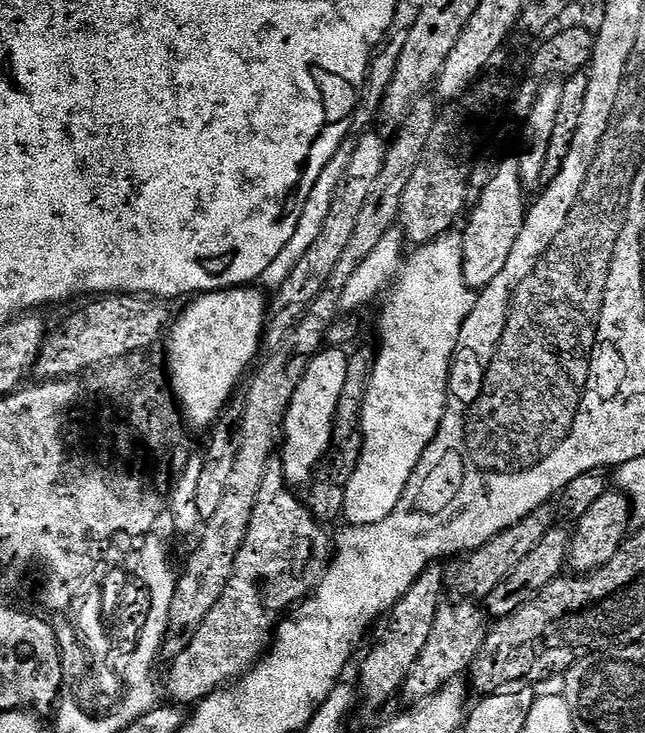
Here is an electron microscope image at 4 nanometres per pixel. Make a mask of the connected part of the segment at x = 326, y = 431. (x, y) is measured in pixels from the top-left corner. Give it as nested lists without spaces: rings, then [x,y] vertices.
[[[325,347],[317,352],[308,363],[306,374],[290,402],[282,459],[284,477],[293,486],[304,484],[309,479],[308,484],[317,475],[316,467],[323,462],[324,455],[334,445],[335,414],[338,410],[338,398],[342,395],[342,385],[346,383],[348,357],[349,353],[344,348]]]

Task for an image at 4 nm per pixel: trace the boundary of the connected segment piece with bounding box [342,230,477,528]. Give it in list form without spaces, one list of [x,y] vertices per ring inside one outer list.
[[[394,230],[390,234],[386,234],[386,238],[382,238],[382,242],[378,242],[374,254],[370,254],[370,258],[366,258],[366,262],[362,262],[362,266],[358,266],[358,270],[354,270],[354,278],[350,278],[342,301],[345,309],[360,308],[363,304],[370,303],[391,280],[396,280],[388,292],[388,297],[384,300],[384,305],[380,308],[380,344],[378,343],[376,348],[376,365],[372,371],[372,381],[366,390],[366,402],[362,408],[364,446],[358,460],[358,466],[352,475],[352,481],[345,486],[345,504],[342,516],[344,520],[348,519],[347,523],[354,528],[374,526],[378,522],[382,522],[382,518],[390,518],[394,506],[398,506],[398,502],[402,498],[402,490],[406,490],[406,482],[410,482],[410,474],[414,474],[414,466],[418,466],[426,446],[430,446],[430,442],[438,434],[440,423],[444,417],[444,409],[448,407],[448,374],[452,371],[452,356],[456,352],[458,334],[462,334],[462,322],[466,322],[470,310],[476,305],[477,293],[468,285],[462,272],[464,238],[459,231],[453,230],[447,236],[439,236],[434,242],[413,247],[412,253],[405,260],[404,248],[406,249],[406,241],[399,231]]]

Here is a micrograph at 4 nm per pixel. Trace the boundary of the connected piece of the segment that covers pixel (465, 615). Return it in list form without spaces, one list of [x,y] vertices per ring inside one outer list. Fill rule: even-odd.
[[[460,598],[452,603],[456,604],[445,602],[440,605],[438,618],[434,618],[426,647],[422,649],[422,654],[418,654],[418,662],[414,662],[414,667],[406,678],[402,696],[409,700],[409,705],[421,704],[426,698],[438,694],[438,690],[442,690],[450,681],[461,679],[471,669],[478,650],[482,650],[488,636],[490,620],[479,603],[467,598]]]

